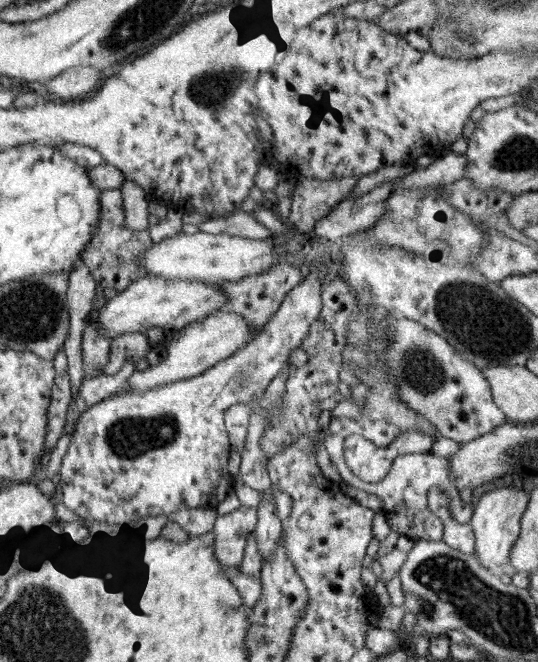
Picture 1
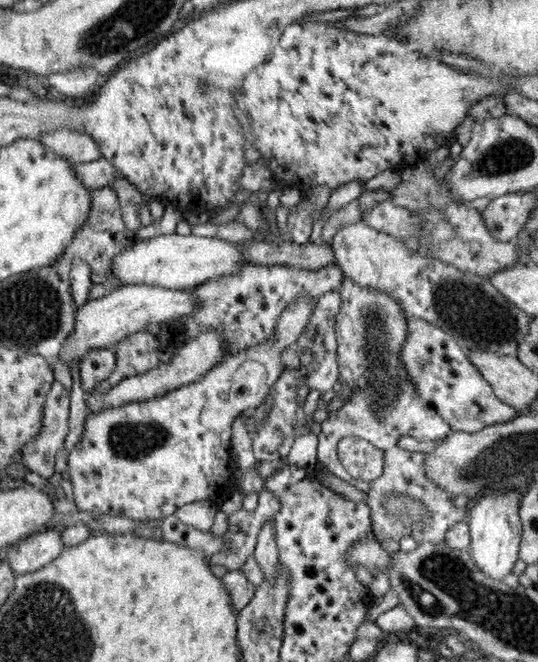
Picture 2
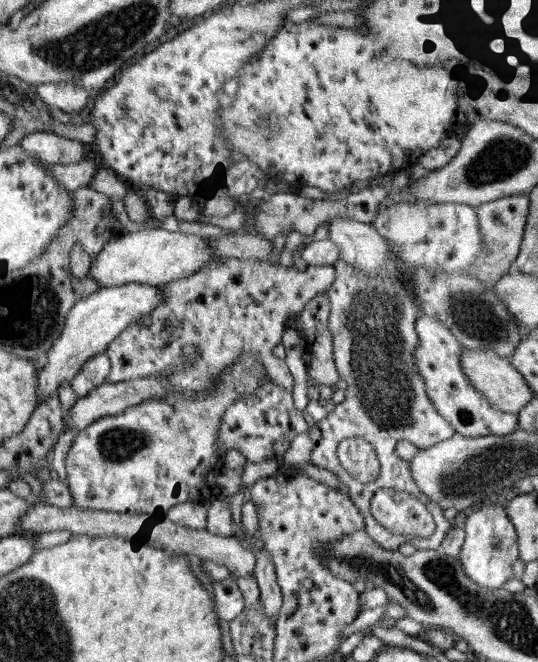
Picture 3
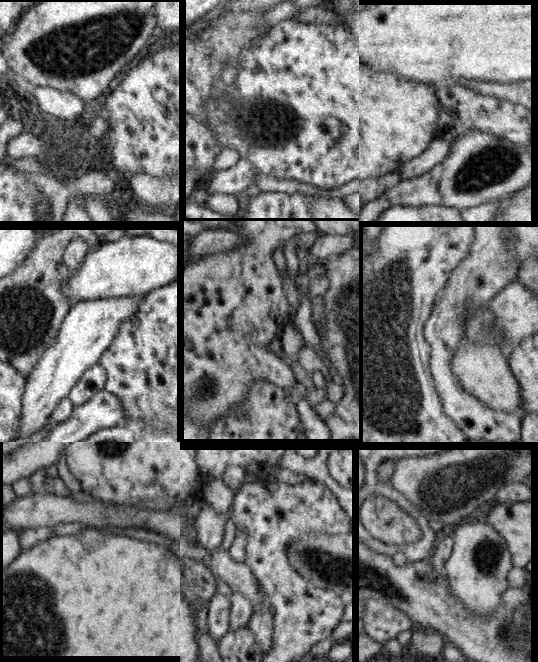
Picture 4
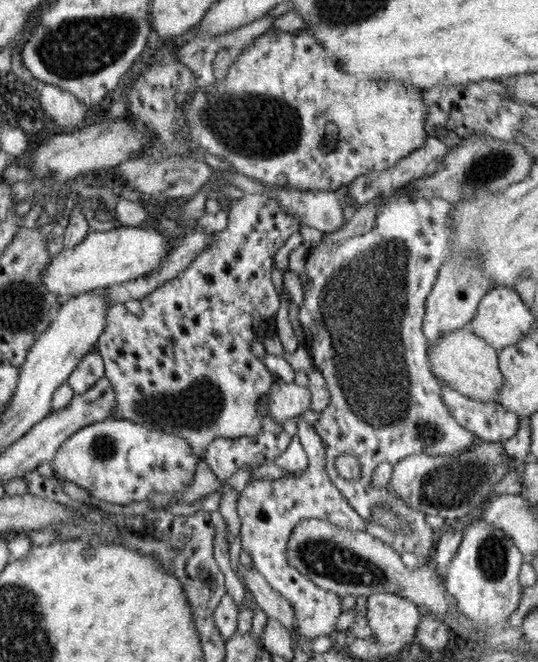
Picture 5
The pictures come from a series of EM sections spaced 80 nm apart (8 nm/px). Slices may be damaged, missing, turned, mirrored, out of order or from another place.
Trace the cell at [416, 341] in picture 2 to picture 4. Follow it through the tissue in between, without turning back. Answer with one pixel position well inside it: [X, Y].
[490, 267]

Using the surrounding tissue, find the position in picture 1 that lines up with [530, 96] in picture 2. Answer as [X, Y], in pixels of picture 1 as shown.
[527, 92]

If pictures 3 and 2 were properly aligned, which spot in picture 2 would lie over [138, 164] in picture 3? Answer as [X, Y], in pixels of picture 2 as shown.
[140, 163]

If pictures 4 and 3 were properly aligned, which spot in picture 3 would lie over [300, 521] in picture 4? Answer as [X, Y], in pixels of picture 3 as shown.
[308, 513]

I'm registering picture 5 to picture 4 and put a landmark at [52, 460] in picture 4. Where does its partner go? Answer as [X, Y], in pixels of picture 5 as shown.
[47, 460]

